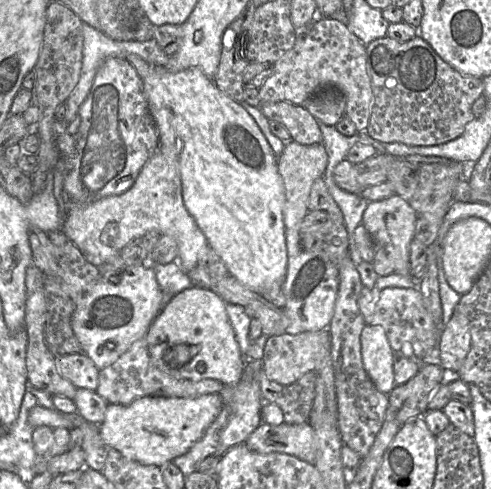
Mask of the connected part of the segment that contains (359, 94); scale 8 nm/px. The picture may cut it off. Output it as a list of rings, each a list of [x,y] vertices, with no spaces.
[[[322,18],[314,23],[310,32],[298,36],[292,49],[273,65],[273,74],[258,88],[261,104],[285,101],[294,105],[303,103],[325,88],[336,88],[346,98],[346,117],[356,126],[357,132],[366,132],[373,105],[373,92],[368,74],[366,45],[352,33],[345,22],[334,18]]]

